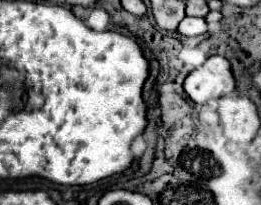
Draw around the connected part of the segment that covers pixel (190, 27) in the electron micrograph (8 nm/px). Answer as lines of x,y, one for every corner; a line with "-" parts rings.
185,17
185,19
179,23
177,33
183,35
183,37
203,35
203,33
207,33
207,23
205,23
205,19
201,19
201,17

